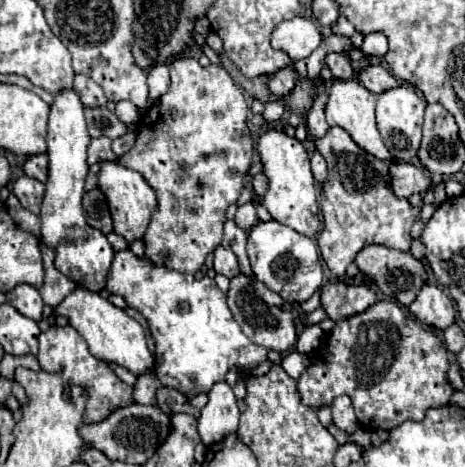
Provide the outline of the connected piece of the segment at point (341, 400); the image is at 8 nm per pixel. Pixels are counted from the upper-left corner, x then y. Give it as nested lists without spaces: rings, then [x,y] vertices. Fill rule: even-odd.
[[[348,396],[334,398],[332,404],[330,404],[330,408],[332,408],[332,420],[334,420],[334,424],[340,430],[352,434],[352,432],[356,432],[360,428],[358,420],[356,420],[356,414],[354,414],[354,406],[352,406],[352,402],[350,402]]]

